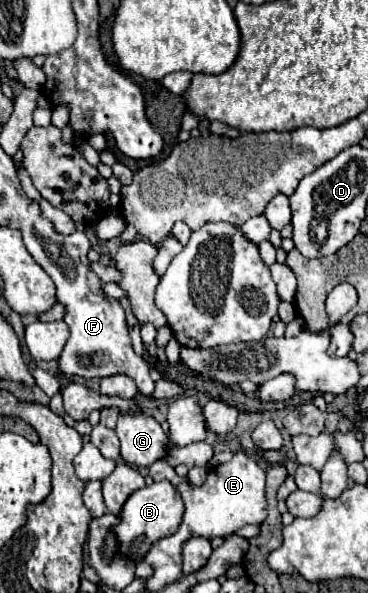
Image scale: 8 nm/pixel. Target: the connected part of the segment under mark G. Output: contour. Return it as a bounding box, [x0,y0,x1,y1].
[114,411,168,467]

